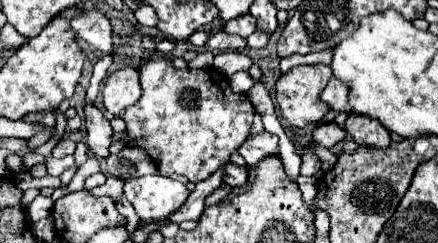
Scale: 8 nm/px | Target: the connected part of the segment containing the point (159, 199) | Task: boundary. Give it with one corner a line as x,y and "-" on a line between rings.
155,174
127,180
123,194
141,220
159,220
175,212
187,200
189,190
183,182

